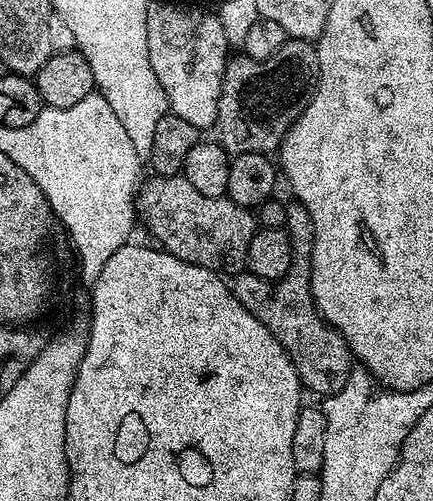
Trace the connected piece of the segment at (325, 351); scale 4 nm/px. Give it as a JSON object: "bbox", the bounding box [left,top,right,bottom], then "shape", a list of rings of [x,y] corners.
{"bbox":[231,199,355,395],"shape":[[[295,199],[285,206],[287,223],[285,229],[289,234],[289,242],[293,248],[294,268],[278,281],[259,279],[251,272],[242,271],[232,278],[231,288],[235,299],[243,303],[259,323],[263,323],[279,339],[279,343],[287,351],[295,371],[301,377],[302,386],[313,393],[328,395],[337,393],[347,383],[349,373],[355,368],[355,358],[349,352],[349,345],[338,329],[332,329],[317,312],[317,304],[311,295],[309,282],[309,260],[313,250],[313,228],[311,215],[307,215],[307,207],[303,207]]]}

